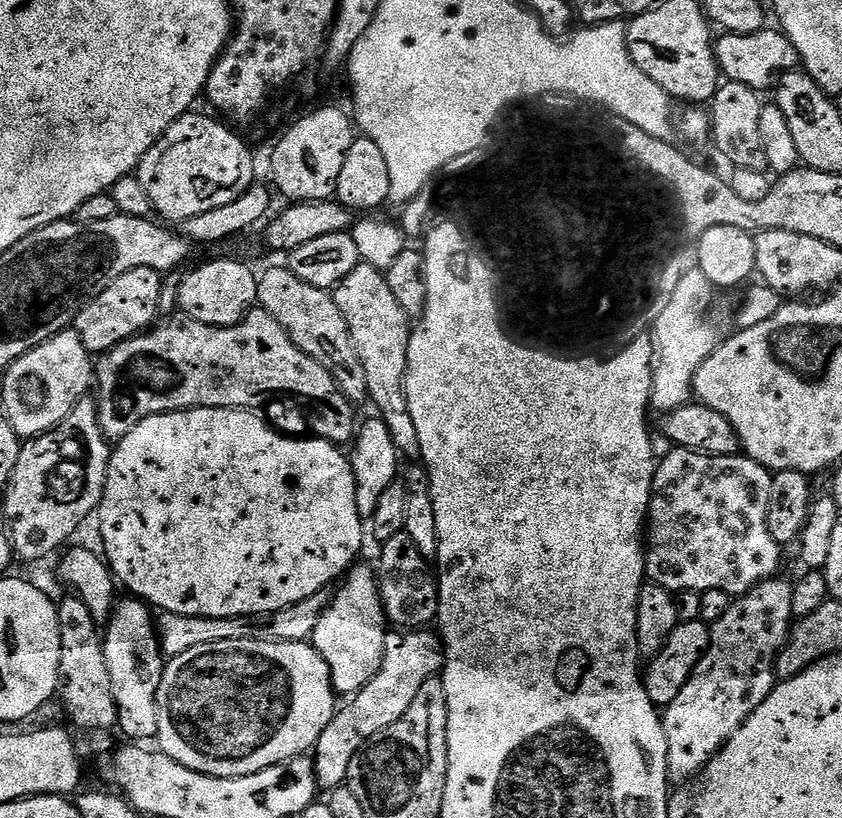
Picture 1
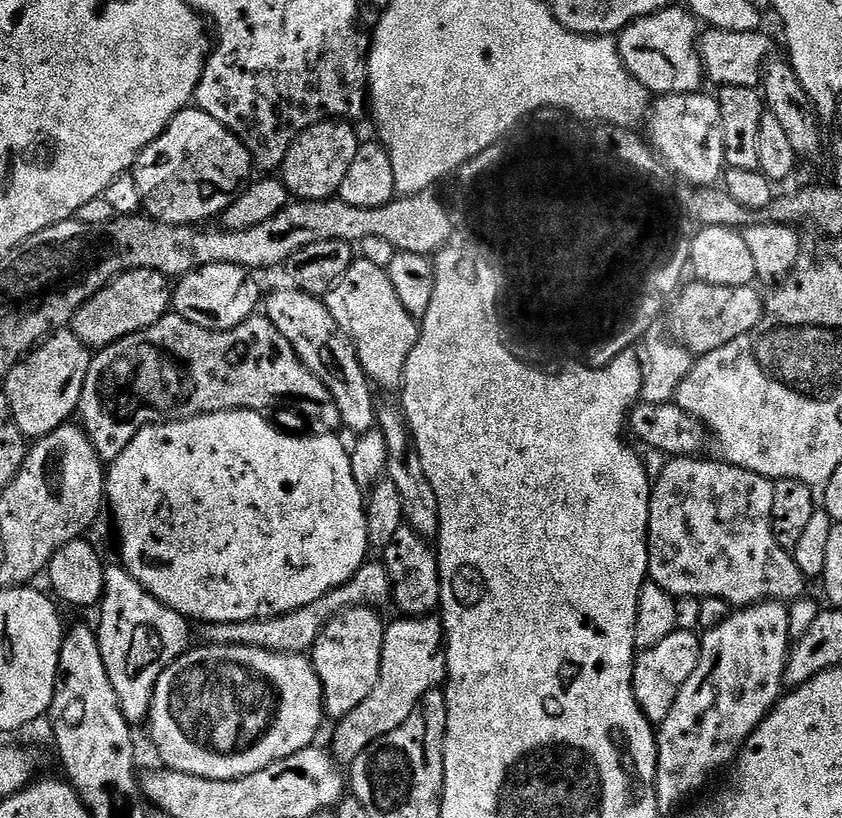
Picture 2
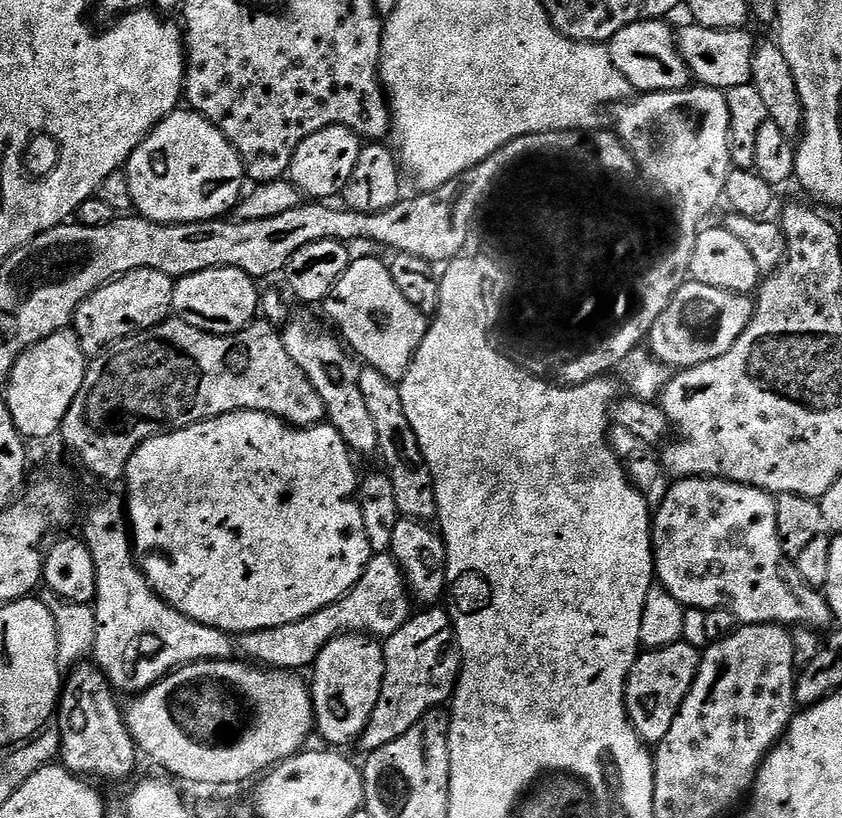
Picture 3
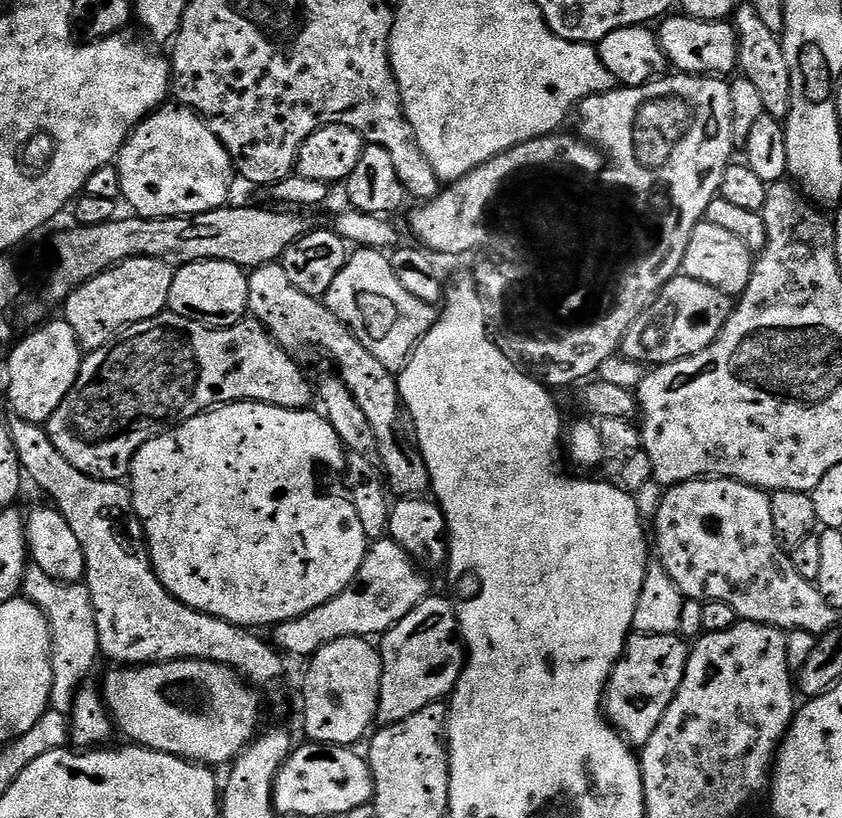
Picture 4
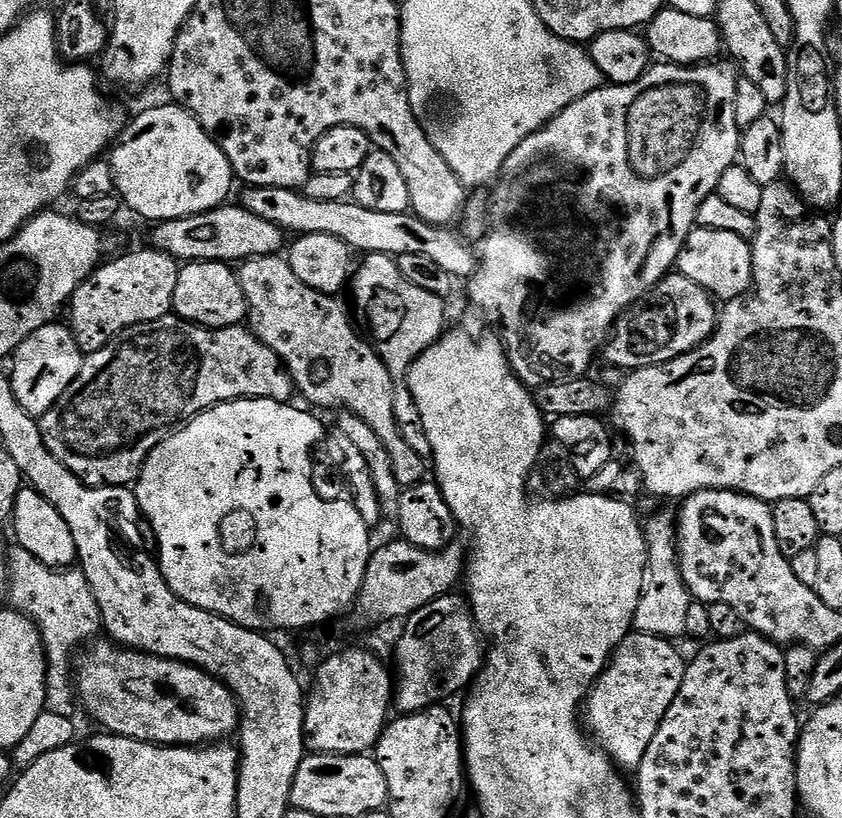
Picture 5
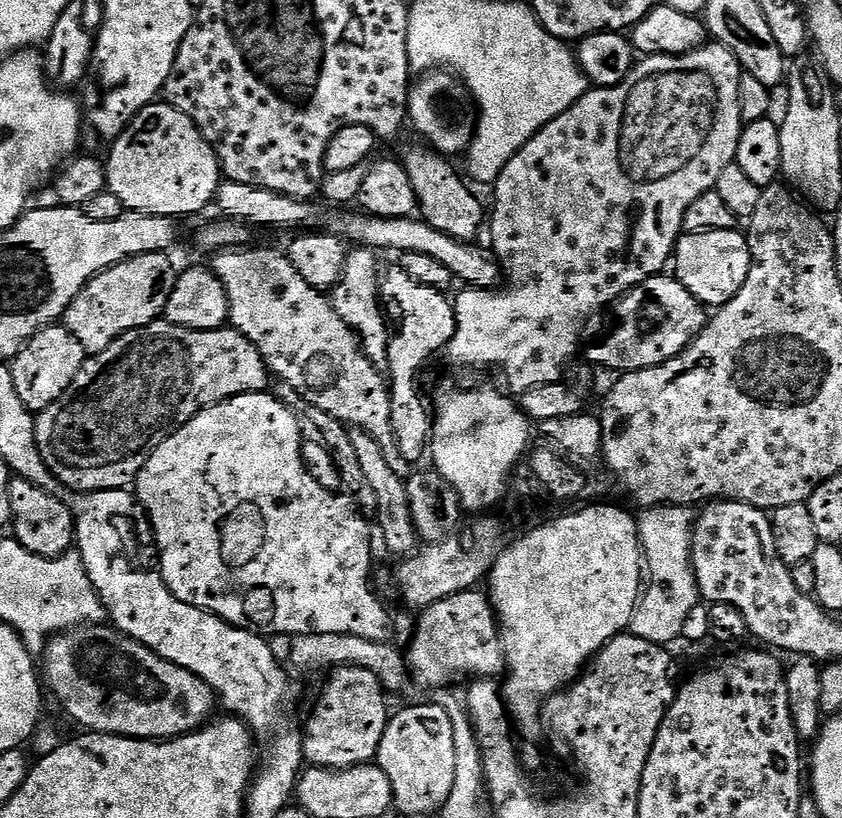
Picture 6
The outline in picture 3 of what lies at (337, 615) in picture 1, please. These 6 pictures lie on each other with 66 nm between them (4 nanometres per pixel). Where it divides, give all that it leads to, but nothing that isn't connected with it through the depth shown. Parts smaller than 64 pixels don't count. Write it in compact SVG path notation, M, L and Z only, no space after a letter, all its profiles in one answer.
M339 634L316 655L316 661L311 665L310 687L312 690L312 714L314 728L317 733L325 736L332 746L344 746L347 740L356 737L367 727L367 721L372 716L374 706L380 697L382 682L386 674L384 661L384 645L371 634Z

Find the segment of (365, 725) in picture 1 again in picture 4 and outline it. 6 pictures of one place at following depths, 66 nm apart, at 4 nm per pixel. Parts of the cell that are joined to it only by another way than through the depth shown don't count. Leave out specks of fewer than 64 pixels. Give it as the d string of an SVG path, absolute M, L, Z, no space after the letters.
M429 594L420 604L401 621L398 621L379 641L382 658L382 686L380 687L380 705L376 711L376 720L381 725L397 724L431 704L447 701L456 691L456 683L464 669L466 649L460 639L460 623L456 620L456 606L451 599Z

